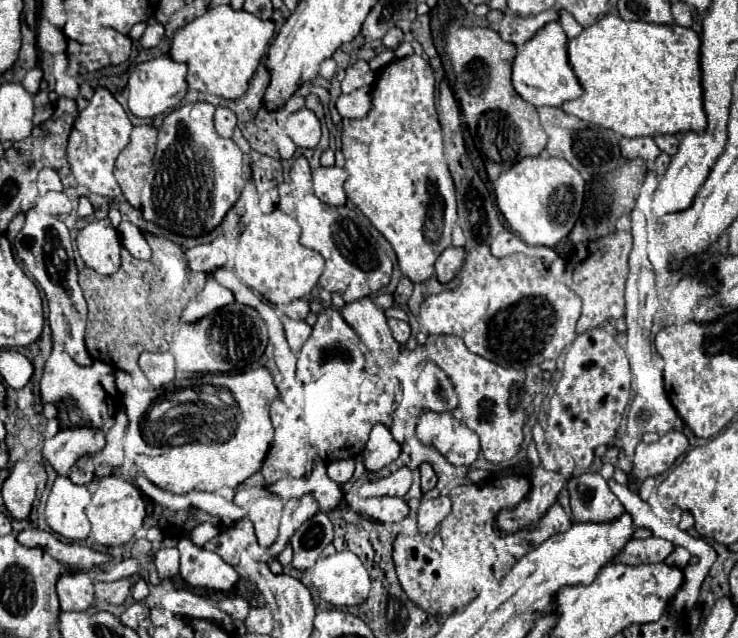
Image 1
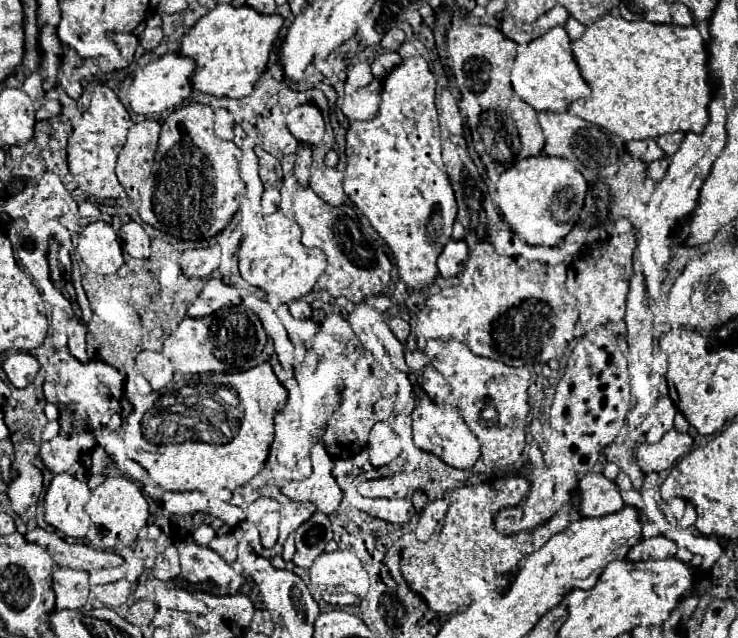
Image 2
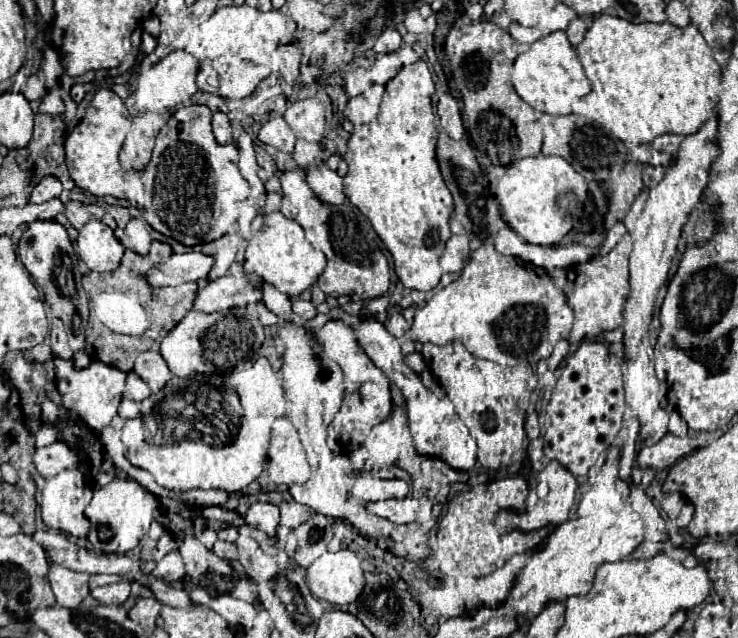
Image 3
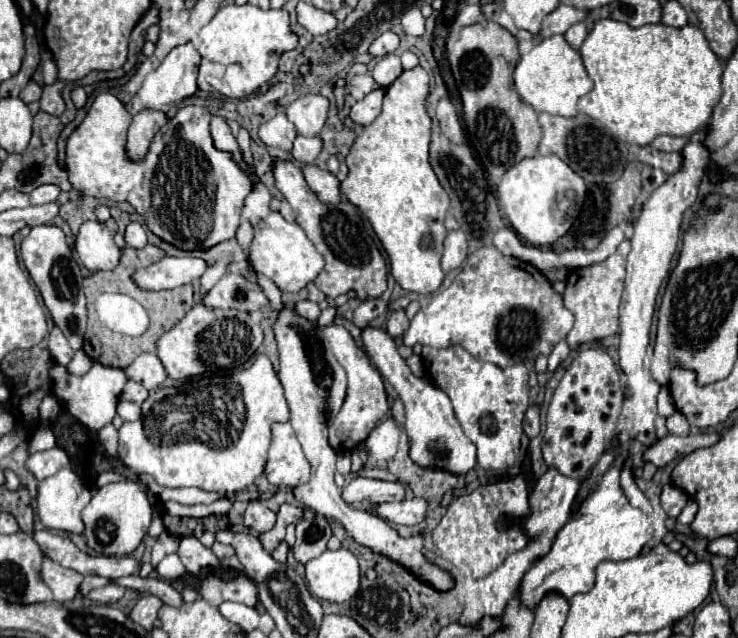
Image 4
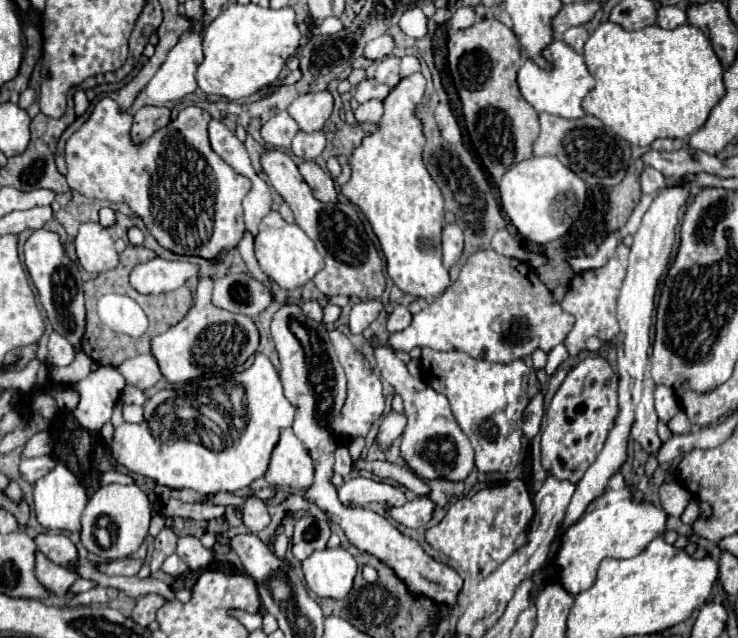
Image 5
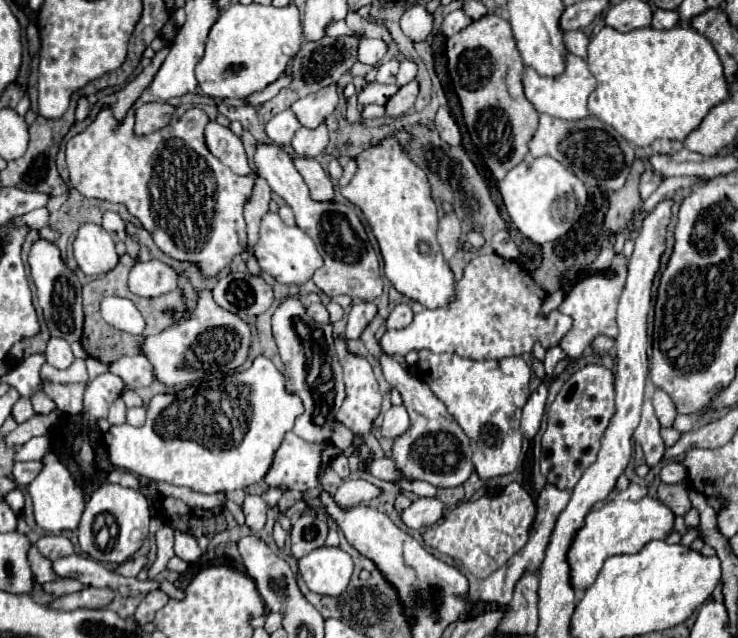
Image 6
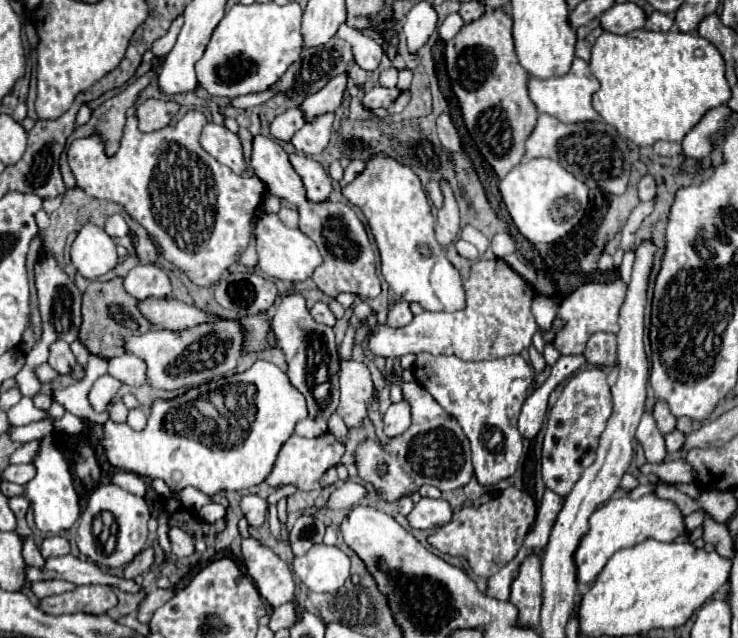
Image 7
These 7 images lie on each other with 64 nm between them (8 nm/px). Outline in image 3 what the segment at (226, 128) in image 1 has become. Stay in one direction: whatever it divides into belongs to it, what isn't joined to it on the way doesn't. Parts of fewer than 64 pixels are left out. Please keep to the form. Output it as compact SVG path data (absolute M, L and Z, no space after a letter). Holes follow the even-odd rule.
M214 112L214 114L212 114L212 128L214 128L214 136L216 136L218 142L222 142L222 144L230 144L230 142L232 142L230 120L228 120L226 114Z

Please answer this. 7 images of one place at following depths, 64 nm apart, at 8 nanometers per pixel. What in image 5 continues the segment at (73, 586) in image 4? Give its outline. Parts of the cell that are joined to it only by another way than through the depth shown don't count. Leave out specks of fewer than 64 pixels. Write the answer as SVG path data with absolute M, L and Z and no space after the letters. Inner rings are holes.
M36 552L36 578L40 580L40 584L44 584L56 596L64 596L64 594L70 592L72 584L80 576L74 570L68 570L68 568L60 566L60 564L54 564L42 552Z

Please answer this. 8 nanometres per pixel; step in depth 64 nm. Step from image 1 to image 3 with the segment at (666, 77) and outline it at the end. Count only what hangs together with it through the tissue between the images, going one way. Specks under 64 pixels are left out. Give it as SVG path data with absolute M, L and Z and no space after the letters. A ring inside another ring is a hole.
M602 14L592 22L576 50L582 68L592 82L592 92L588 94L588 98L576 100L572 112L576 116L584 116L584 120L602 124L624 142L652 142L656 136L668 132L686 136L696 132L714 112L714 106L718 102L720 72L714 62L712 50L706 46L696 24L678 28L670 22L628 22L618 16Z

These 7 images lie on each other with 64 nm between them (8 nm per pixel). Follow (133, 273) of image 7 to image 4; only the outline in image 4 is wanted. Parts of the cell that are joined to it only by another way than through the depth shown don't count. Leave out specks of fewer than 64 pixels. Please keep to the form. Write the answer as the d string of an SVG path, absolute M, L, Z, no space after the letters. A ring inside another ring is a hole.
M166 256L160 262L154 262L148 268L138 270L134 274L134 282L142 290L176 288L176 286L184 286L184 284L190 284L192 280L200 278L206 268L208 268L208 264L202 258Z

